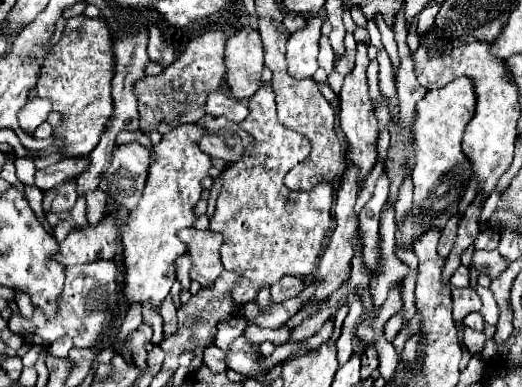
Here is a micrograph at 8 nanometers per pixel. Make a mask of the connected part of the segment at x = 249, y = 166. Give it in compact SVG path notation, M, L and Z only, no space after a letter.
M264 85L248 99L250 115L240 123L244 131L254 135L256 145L238 163L232 163L222 173L222 191L216 201L210 229L224 235L220 247L222 265L228 271L240 271L242 279L234 285L232 298L238 305L254 301L262 285L272 287L272 301L282 303L304 291L300 277L284 275L312 275L318 267L320 253L324 251L326 237L332 229L334 189L320 183L310 193L294 191L294 211L290 203L290 189L284 185L284 175L292 163L302 161L310 153L310 143L286 129L276 117L276 101L270 85Z

